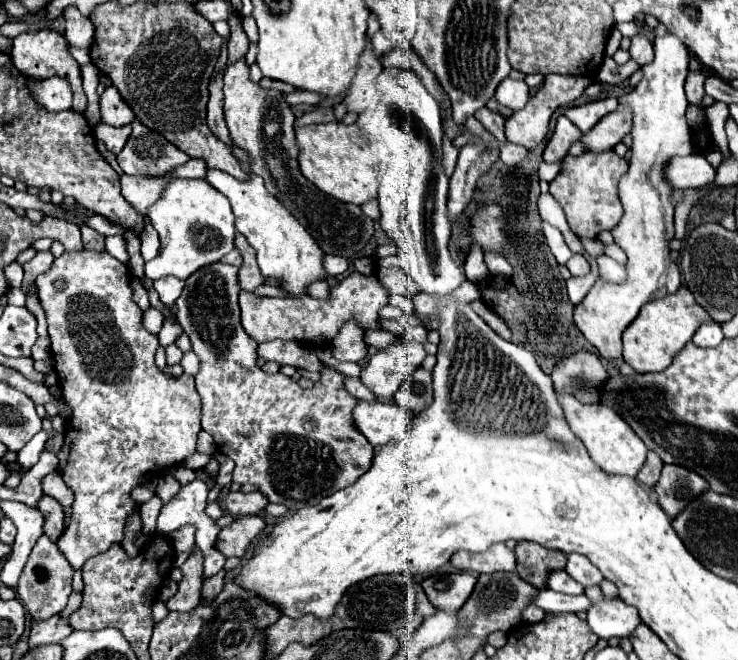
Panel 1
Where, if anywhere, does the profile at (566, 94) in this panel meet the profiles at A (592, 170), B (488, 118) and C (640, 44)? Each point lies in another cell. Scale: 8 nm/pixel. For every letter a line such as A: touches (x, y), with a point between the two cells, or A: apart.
A: apart
B: touches (504, 131)
C: apart

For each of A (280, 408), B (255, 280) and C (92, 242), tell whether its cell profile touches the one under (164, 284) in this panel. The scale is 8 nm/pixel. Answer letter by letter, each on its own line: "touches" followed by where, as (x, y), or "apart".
A: touches (179, 296)
B: apart
C: apart

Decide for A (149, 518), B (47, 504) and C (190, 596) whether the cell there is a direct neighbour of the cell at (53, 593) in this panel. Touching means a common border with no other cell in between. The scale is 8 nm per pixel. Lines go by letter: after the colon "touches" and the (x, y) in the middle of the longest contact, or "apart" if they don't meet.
A: apart
B: touches (49, 538)
C: apart

